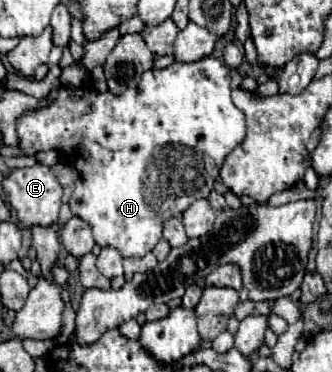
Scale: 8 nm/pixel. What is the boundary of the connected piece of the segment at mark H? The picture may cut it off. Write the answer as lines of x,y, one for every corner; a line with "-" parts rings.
202,58
198,62
190,62
190,64
184,64
184,62
174,62
170,64
168,68
164,70
148,70
142,74
142,80
138,84
138,92
136,90
126,90
124,94
120,96
114,96
112,92
106,92
106,94
100,94
96,92
94,88
78,88
78,90
72,90
72,88
56,88
50,92
48,96
52,100
50,106
46,108
38,108
34,112
26,112
20,120
18,120
18,138
20,138
20,148
26,150
28,156
32,156
34,152
38,150
50,150
50,148
60,148
64,152
66,158
72,160
72,164
76,166
78,170
78,180
76,180
76,188
72,192
72,198
70,198
70,208
76,216
80,216
82,220
86,220
90,226
92,226
92,234
94,234
94,240
98,246
112,246
116,248
122,256
132,256
132,258
140,258
144,256
146,252
150,252
156,242
162,238
162,224
166,218
170,216
176,216
176,214
182,214
194,200
200,200
200,198
208,198
214,182
218,180
218,172
220,172
220,166
224,162
224,158
234,150
234,146
238,146
242,140
244,140
244,134
246,134
246,124
244,124
244,114
232,104
232,98
230,98
230,70
228,66
218,60
218,58

